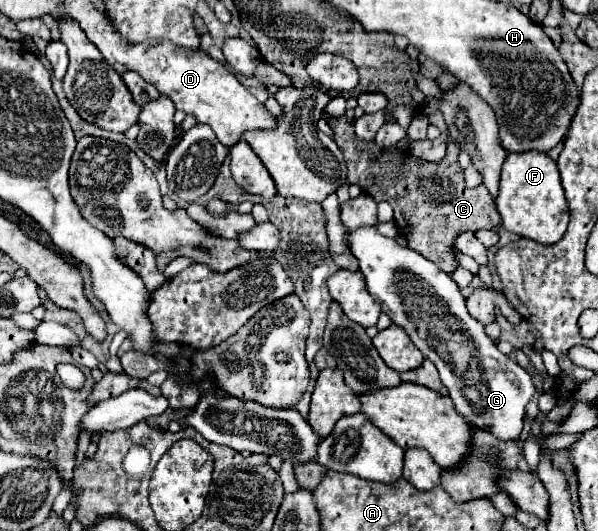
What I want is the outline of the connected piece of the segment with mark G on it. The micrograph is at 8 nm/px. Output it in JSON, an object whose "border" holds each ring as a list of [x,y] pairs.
{"border":[[[376,227],[348,231],[348,247],[358,259],[368,293],[408,333],[422,355],[436,365],[456,413],[466,417],[474,427],[490,431],[500,441],[518,441],[524,427],[526,403],[536,389],[526,369],[500,353],[486,335],[484,325],[470,317],[466,299],[454,279],[424,255],[410,247],[400,247],[392,237],[384,237]]]}

